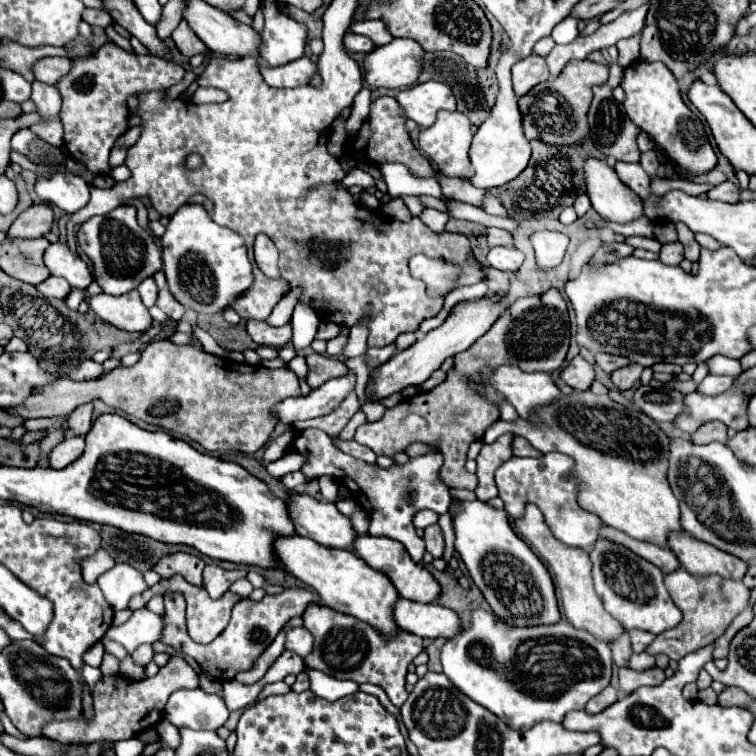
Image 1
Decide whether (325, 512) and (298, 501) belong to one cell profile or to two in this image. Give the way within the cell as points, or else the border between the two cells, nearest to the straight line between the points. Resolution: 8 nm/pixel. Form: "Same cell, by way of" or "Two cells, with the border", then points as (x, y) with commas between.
Same cell, by way of (316, 510)

